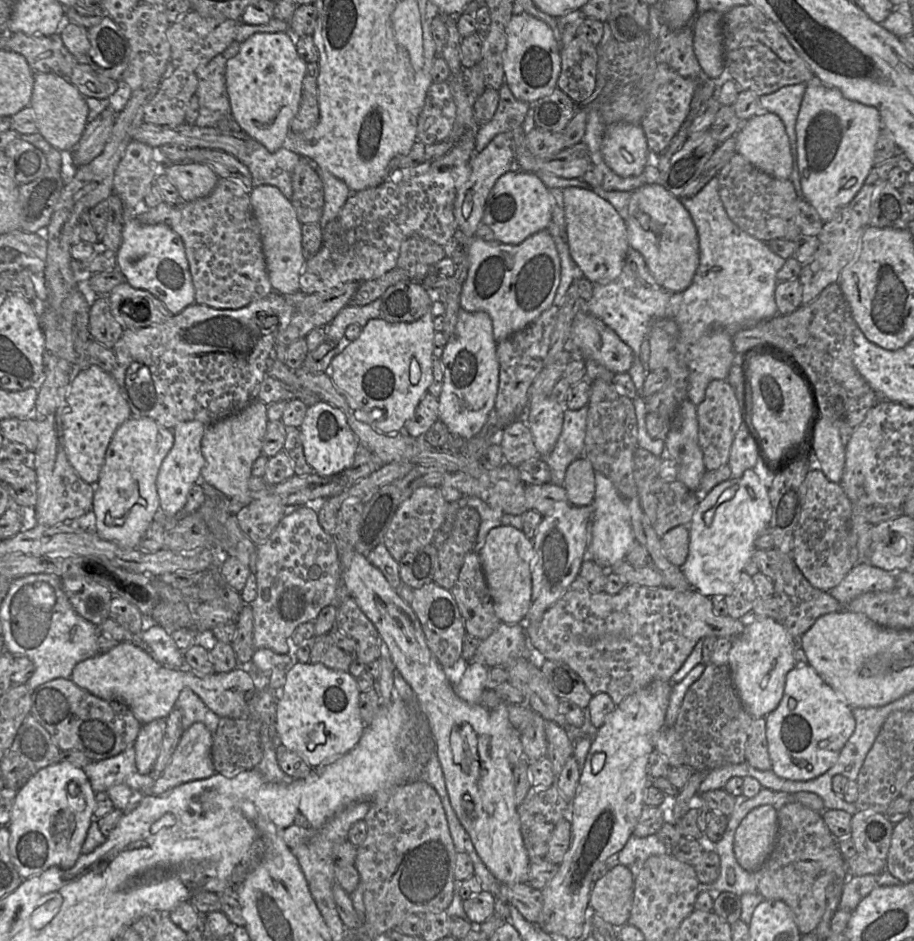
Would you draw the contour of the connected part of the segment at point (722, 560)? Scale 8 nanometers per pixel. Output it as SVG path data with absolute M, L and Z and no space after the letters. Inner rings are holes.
M754 469L716 485L699 503L689 524L689 552L681 570L690 587L704 596L727 596L752 558L755 539L768 526L771 506L768 487Z

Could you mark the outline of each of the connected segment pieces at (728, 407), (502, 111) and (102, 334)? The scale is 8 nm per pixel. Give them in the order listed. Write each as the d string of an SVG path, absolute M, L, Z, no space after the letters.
M712 380L705 389L702 401L695 406L698 443L703 454L706 471L728 464L731 445L743 424L743 409L740 407L733 387L727 380Z
M503 83L499 89L499 103L495 114L476 132L476 153L480 153L496 135L509 133L520 127L530 107L532 105L529 103L517 100L508 85Z
M100 295L91 305L89 329L91 337L109 349L121 337L124 327L112 315L107 295Z

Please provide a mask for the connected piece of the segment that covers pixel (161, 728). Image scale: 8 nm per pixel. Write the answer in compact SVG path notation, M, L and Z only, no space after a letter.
M163 718L141 726L133 746L136 767L140 774L151 773L159 755L165 729L166 720Z

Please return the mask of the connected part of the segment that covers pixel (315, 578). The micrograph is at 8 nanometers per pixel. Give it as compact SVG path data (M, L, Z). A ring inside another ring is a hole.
M302 505L287 511L268 539L257 545L253 574L257 581L257 595L250 604L254 620L253 645L255 649L267 648L278 654L292 653L294 630L303 623L314 622L321 610L334 602L341 580L341 564L334 539L320 526L315 505Z

